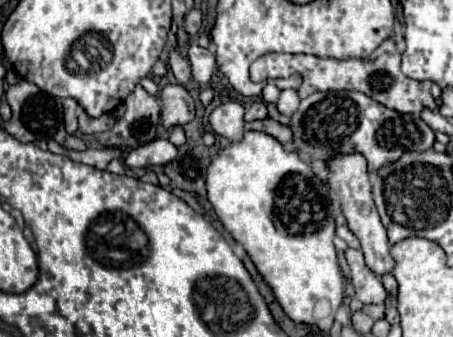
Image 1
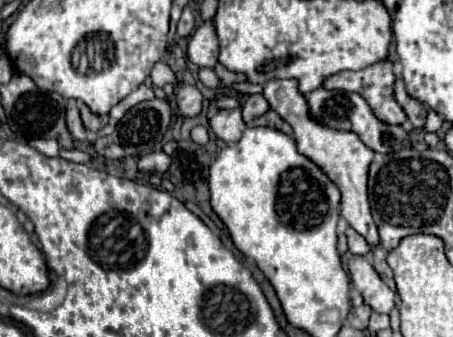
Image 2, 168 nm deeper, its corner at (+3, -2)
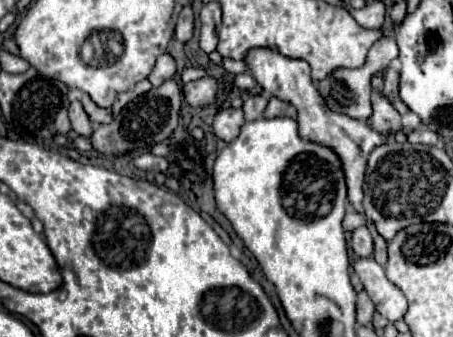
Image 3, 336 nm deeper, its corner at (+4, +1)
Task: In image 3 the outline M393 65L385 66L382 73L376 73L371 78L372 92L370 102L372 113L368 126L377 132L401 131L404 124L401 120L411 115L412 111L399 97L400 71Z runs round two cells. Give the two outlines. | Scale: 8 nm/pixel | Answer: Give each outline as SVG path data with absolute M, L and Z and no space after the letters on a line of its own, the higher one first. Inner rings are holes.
M393 65L385 66L384 71L381 75L384 77L384 90L383 95L389 99L389 102L399 111L399 115L407 117L406 114L411 115L412 111L407 105L403 103L401 97L399 97L399 83L400 83L400 71L399 68Z
M376 73L370 81L372 86L370 97L372 113L370 120L366 120L367 125L381 133L401 131L404 128L404 124L401 124L404 117L399 115L399 111L383 95L384 77L380 73Z

